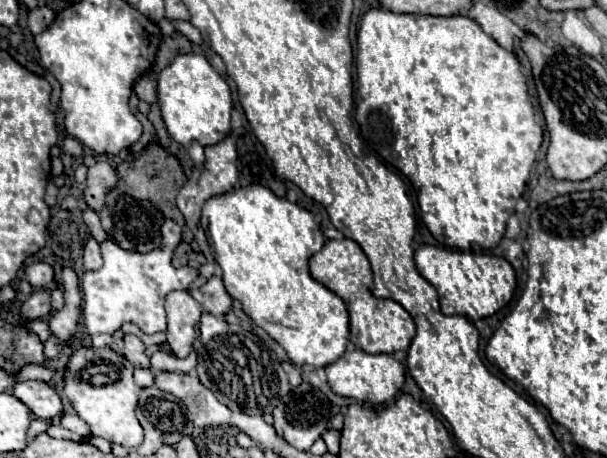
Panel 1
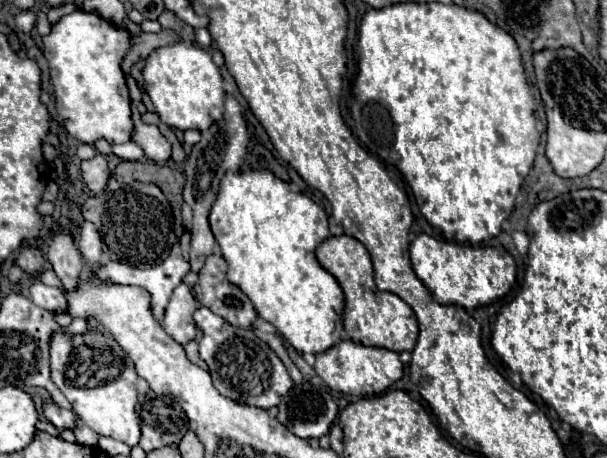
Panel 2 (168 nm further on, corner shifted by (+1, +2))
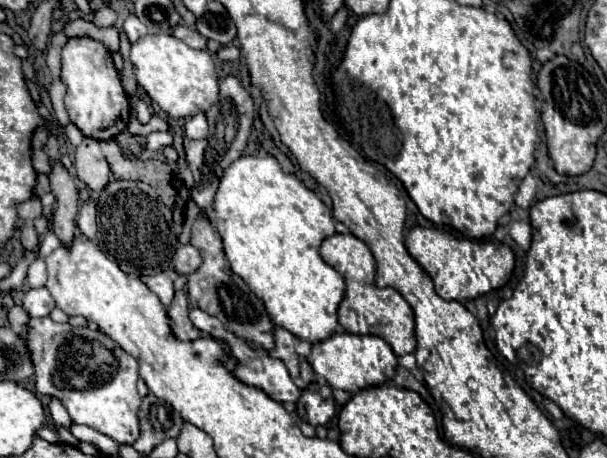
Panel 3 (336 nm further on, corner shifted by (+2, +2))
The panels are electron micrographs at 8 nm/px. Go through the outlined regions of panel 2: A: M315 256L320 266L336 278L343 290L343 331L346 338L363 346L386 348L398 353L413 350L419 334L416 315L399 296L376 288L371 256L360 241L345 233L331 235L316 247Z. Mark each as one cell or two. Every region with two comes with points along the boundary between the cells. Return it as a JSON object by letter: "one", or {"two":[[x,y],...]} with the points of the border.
{"A":"one"}

